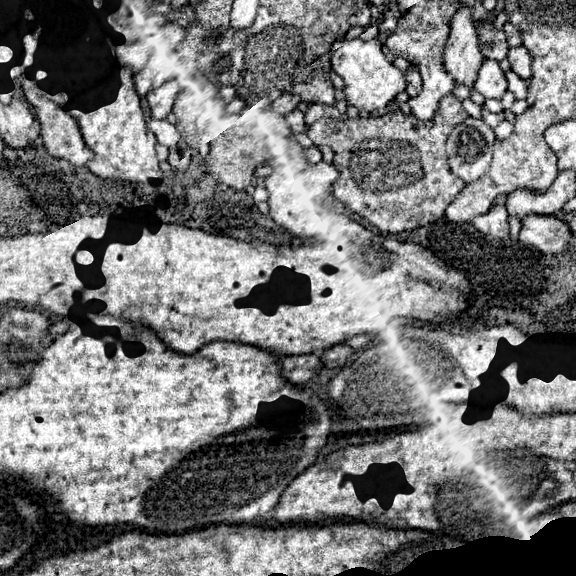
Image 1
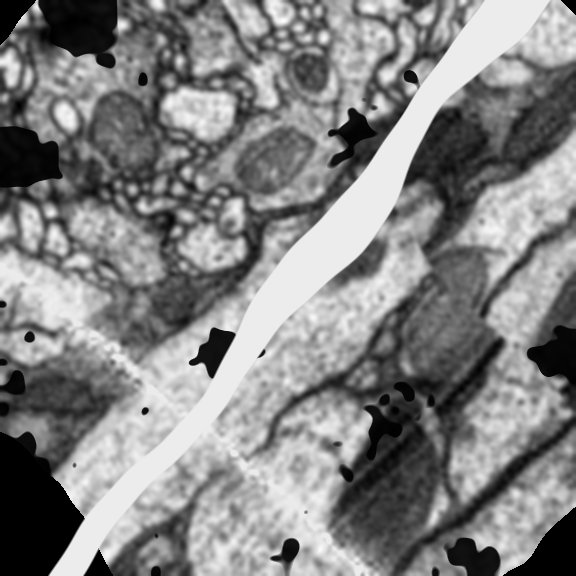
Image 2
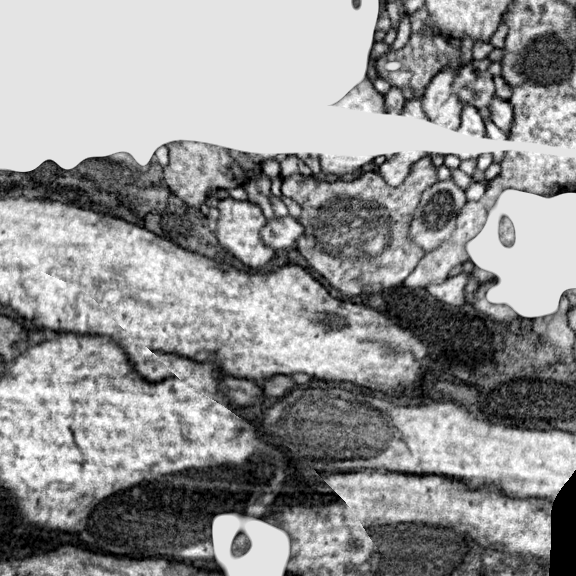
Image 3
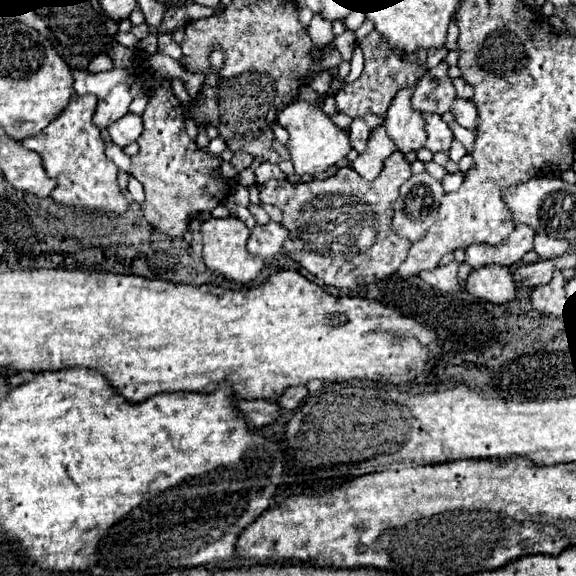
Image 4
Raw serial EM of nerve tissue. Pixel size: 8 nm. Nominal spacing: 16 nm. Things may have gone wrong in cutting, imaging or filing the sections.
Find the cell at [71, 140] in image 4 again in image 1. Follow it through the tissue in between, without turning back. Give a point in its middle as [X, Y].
[110, 116]

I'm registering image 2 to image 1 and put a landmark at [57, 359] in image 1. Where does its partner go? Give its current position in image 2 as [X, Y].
[197, 554]

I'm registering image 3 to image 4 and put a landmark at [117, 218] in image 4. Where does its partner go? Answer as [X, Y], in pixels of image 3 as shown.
[138, 173]

